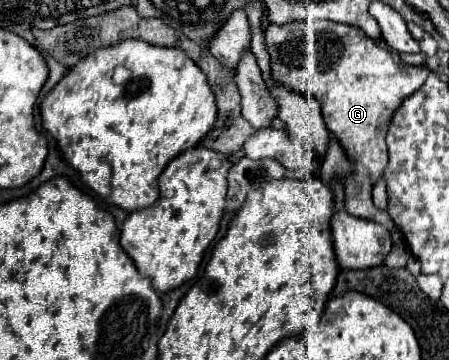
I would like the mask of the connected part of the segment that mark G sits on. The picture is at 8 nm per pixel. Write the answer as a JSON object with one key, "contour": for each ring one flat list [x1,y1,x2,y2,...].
{"contour":[[309,20,309,24,295,22,295,26,271,24,265,30,265,42,271,54,271,72,275,80,279,80,283,86,291,90,299,90,301,94,321,104,321,114,329,132,333,132,333,136,343,144,347,156,355,164,355,172,345,180,347,212,367,220,371,220,369,214,379,216,379,210,371,206,371,190,383,178,387,166,385,134,389,130,389,118,393,118,393,110,397,110,397,106,401,106,401,102,409,98,409,94,417,92,421,84,425,84,425,78,429,78,429,74,433,72,427,70,425,66,403,64,399,52,395,52,389,44,385,44,385,40,369,38,363,34,363,30,357,30,347,24,337,24,331,20]]}

